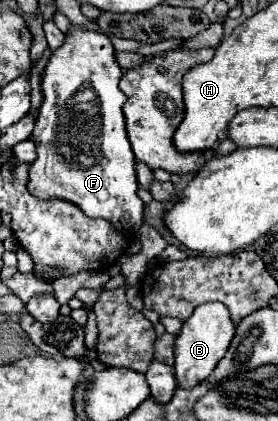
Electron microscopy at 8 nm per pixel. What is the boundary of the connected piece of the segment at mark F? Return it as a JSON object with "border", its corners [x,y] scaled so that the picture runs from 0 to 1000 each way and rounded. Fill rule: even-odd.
{"border":[[[252,57],[237,76],[230,105],[187,124],[158,185],[151,185],[151,252],[129,280],[129,299],[115,314],[115,333],[129,337],[137,375],[108,394],[108,456],[137,470],[230,470],[295,494],[295,504],[324,518],[374,518],[403,527],[424,546],[482,561],[511,537],[511,494],[489,423],[489,380],[468,352],[468,333],[453,333],[453,290],[439,285],[439,247],[453,247],[453,228],[424,209],[439,185],[439,162],[417,147],[417,124],[396,90],[367,76],[309,71],[295,62]]]}

